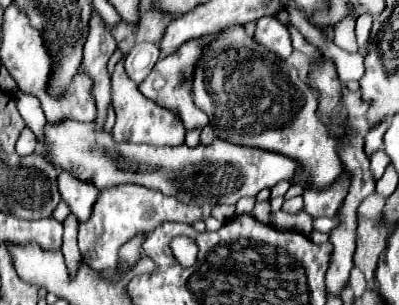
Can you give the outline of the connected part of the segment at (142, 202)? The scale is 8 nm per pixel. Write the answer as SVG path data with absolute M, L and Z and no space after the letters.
M117 185L103 189L89 221L79 223L79 249L91 269L107 273L117 267L119 249L131 241L131 237L147 237L147 233L151 233L163 221L195 223L199 219L203 219L203 211L197 205L183 205L181 201L175 201L175 197L167 197L143 185Z

